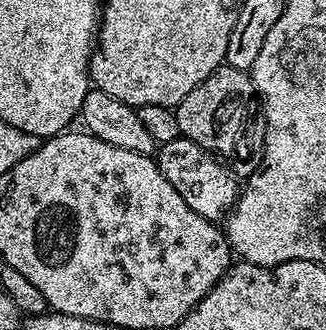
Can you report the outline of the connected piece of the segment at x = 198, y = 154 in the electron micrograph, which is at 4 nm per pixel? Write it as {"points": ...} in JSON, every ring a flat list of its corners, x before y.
{"points":[[181,137,159,144,154,158,162,177,166,177,166,181,170,181,174,189,178,189,182,201,186,201,186,205,190,205,194,213,220,221,235,207,238,179,236,183,235,177,220,164,223,162,211,151,203,151,194,141]]}

